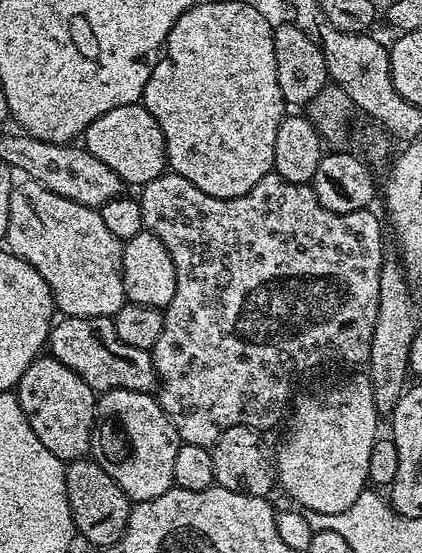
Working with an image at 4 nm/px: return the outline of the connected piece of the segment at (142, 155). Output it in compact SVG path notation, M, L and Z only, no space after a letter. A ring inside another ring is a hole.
M141 103L116 107L100 115L100 119L96 119L87 127L84 147L92 155L96 155L100 163L112 167L112 171L116 171L116 175L120 175L120 179L127 186L141 187L152 183L152 179L156 179L168 169L166 144L160 131L160 123L152 119L146 106Z

